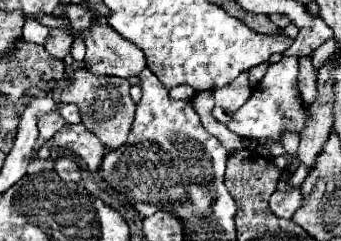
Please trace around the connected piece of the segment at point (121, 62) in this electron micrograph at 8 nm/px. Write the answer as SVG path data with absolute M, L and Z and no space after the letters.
M96 24L88 34L84 34L84 42L84 64L94 74L138 78L138 74L146 68L146 58L142 50L124 40L114 28L106 24Z

